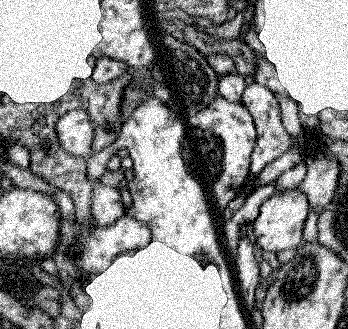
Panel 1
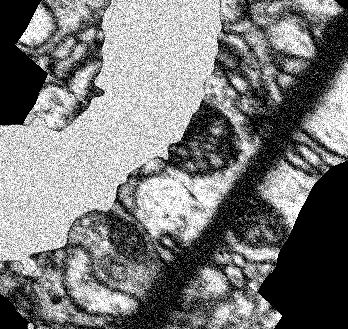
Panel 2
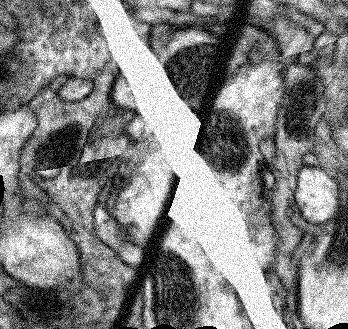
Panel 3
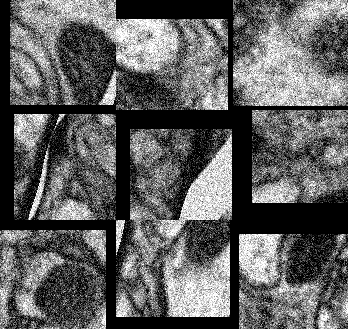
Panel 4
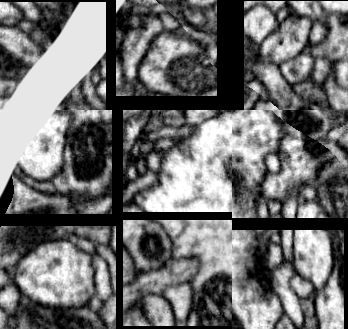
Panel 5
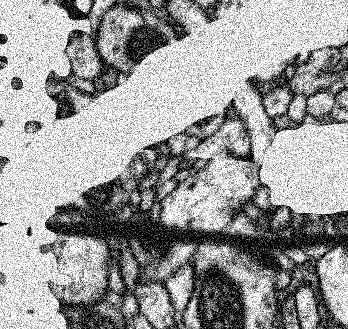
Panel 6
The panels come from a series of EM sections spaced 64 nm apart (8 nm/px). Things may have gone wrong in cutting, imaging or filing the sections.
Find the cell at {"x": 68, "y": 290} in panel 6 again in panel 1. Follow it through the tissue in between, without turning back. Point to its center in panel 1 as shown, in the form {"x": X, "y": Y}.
{"x": 20, "y": 224}

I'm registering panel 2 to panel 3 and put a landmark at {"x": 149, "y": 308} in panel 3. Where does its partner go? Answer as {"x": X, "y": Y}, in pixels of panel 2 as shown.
{"x": 237, "y": 242}

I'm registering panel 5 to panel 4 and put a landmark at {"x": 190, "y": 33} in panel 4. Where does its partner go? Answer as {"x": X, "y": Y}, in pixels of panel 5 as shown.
{"x": 98, "y": 261}

